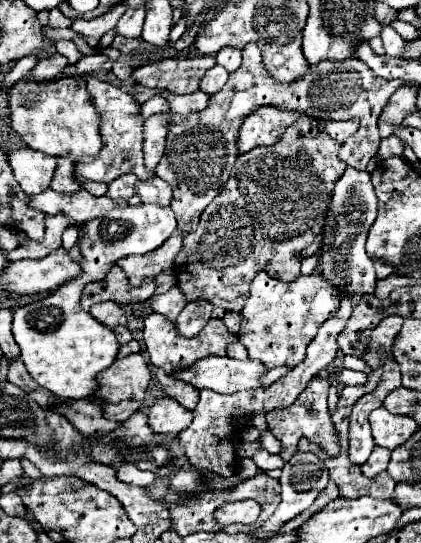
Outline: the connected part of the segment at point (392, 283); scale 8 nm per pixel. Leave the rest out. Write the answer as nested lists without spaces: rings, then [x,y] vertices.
[[[390,275],[390,277],[382,279],[382,281],[378,281],[374,295],[376,295],[378,299],[386,299],[386,297],[388,297],[388,295],[390,295],[394,289],[398,289],[398,287],[404,287],[404,277]]]

